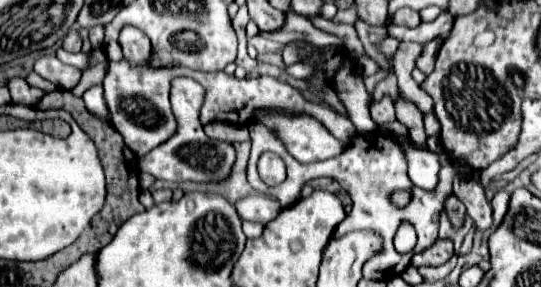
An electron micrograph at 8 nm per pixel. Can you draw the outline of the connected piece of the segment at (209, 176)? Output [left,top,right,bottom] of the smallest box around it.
[140,78,236,182]

